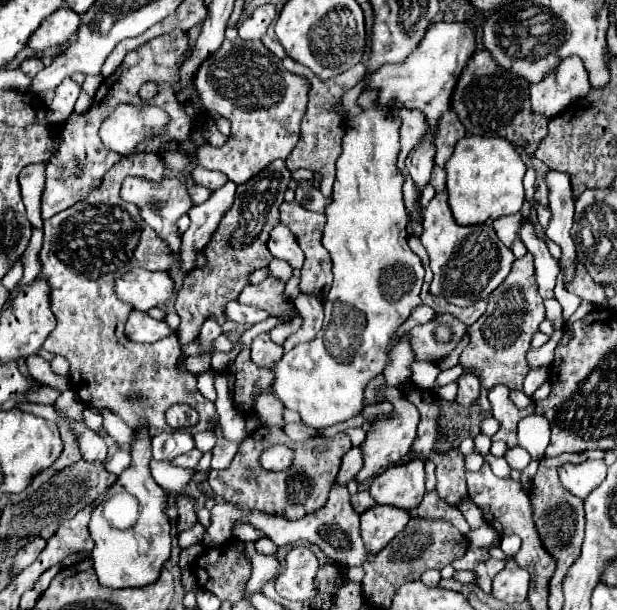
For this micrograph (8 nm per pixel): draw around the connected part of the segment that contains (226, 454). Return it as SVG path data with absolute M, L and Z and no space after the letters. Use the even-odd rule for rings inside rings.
M216 424L214 434L216 434L216 446L214 446L214 450L212 450L212 468L216 468L216 470L218 470L218 468L228 468L230 460L232 460L234 454L238 452L240 442L226 440L226 438L222 436L222 430L220 430L218 424Z

